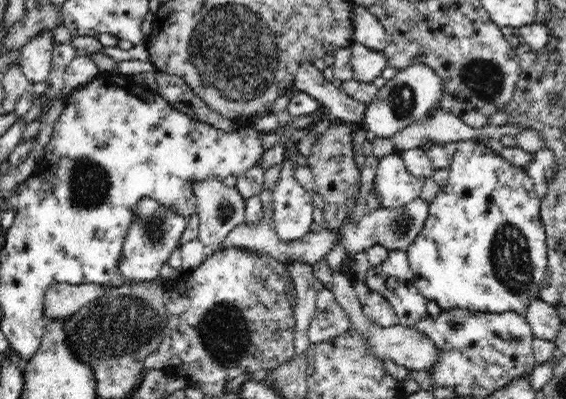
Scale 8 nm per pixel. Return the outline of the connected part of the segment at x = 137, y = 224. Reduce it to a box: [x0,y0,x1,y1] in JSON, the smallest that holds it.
[119,200,187,282]

